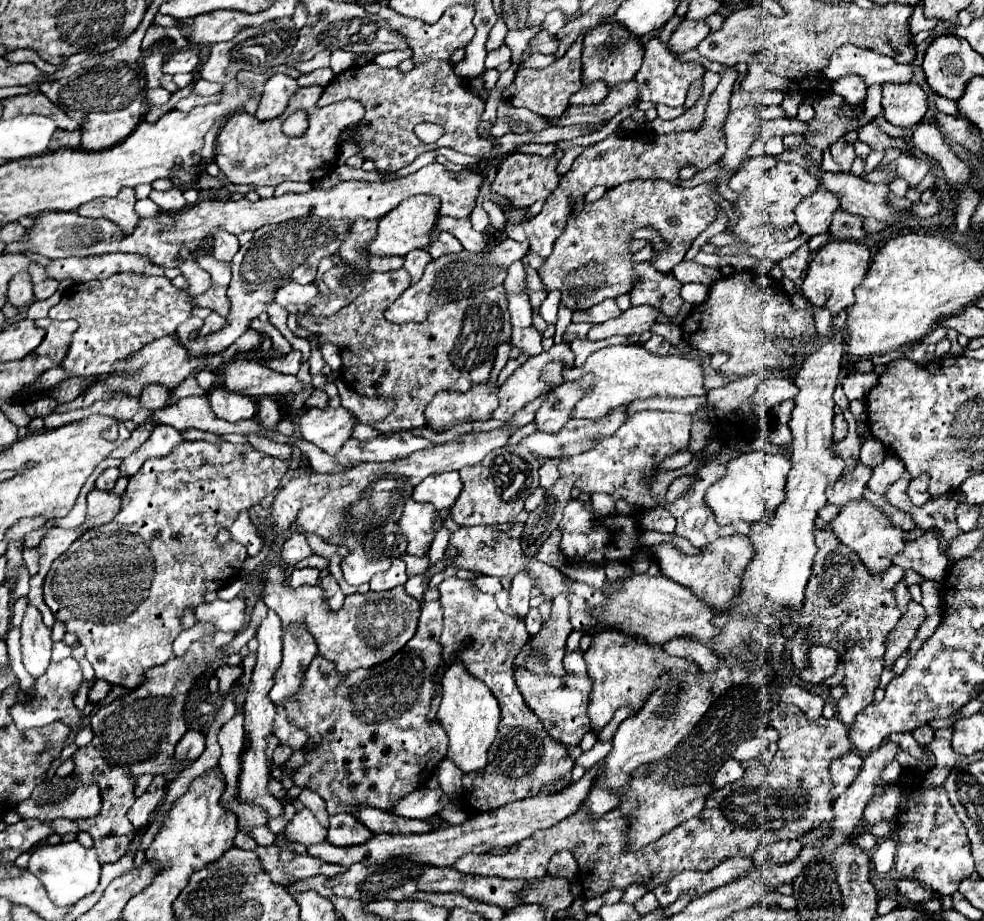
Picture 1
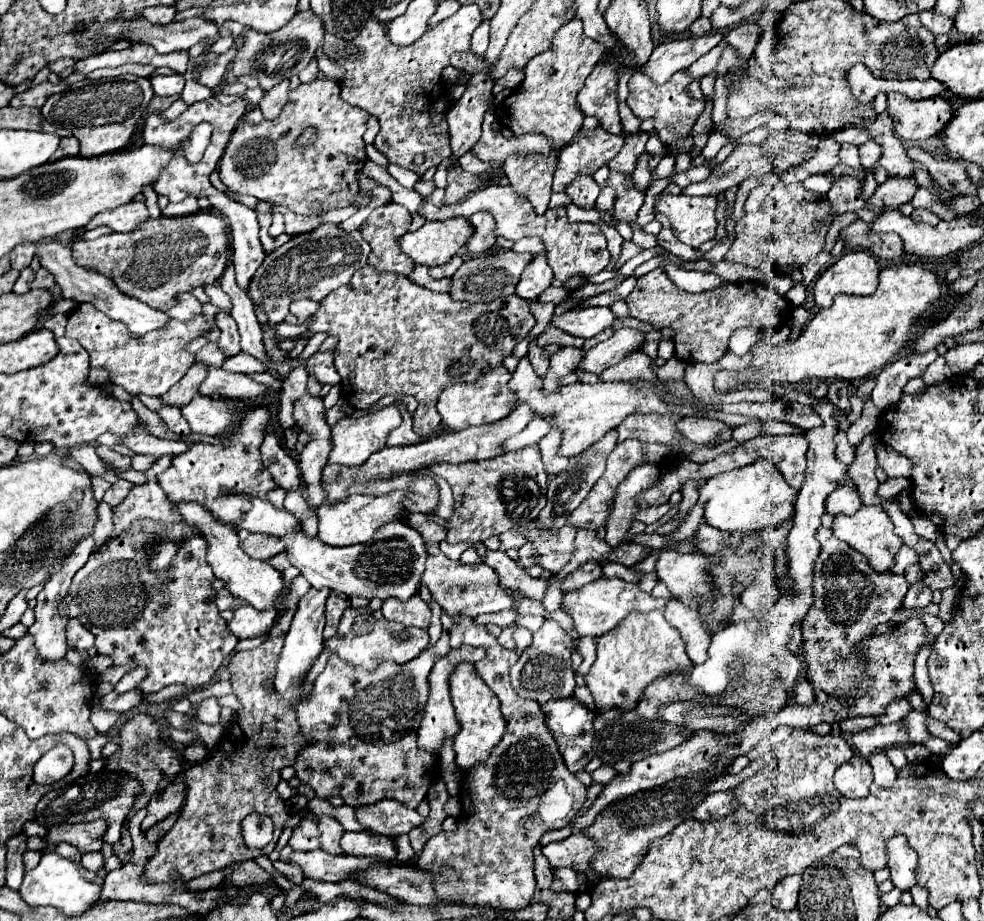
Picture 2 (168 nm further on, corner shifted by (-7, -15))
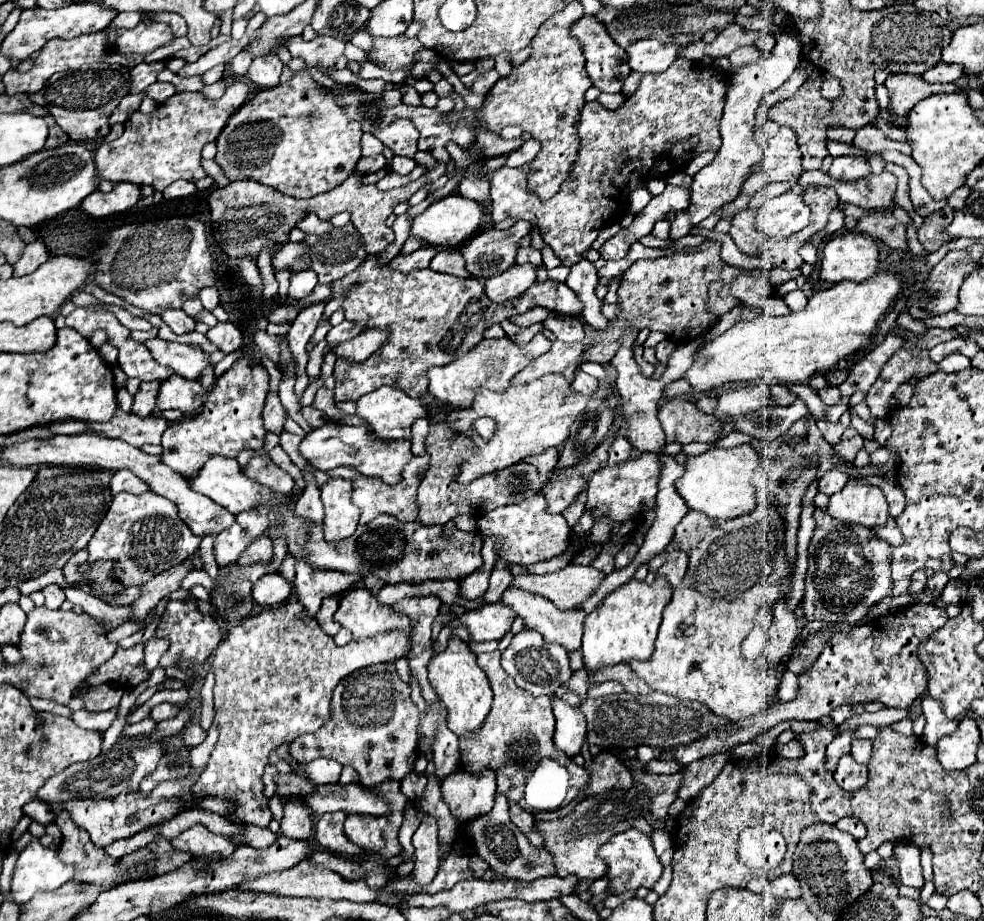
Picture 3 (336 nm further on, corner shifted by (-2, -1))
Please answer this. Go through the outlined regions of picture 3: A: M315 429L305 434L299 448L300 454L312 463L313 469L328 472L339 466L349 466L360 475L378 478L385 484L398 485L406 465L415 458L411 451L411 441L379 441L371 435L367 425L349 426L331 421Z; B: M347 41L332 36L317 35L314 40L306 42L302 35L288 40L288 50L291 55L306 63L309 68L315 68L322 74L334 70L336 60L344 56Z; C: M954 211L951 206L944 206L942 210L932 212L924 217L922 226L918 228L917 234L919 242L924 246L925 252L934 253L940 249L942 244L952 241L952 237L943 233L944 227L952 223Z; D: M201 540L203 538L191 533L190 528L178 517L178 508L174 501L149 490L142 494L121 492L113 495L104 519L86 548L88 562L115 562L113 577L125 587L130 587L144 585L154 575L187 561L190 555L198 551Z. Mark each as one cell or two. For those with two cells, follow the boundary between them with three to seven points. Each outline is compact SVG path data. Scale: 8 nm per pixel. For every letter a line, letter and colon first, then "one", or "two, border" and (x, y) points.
A: one
B: one
C: one
D: one

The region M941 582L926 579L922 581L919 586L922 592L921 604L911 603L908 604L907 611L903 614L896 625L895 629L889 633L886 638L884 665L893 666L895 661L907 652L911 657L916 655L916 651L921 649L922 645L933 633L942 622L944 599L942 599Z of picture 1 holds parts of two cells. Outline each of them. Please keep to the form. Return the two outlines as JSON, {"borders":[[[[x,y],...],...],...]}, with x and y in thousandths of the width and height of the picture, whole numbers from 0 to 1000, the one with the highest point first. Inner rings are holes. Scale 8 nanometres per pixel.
{"borders":[[[[941,628],[934,636],[937,643],[936,657],[939,659],[939,663],[941,663],[941,674],[933,683],[929,694],[925,696],[925,700],[923,700],[921,708],[926,713],[931,711],[931,707],[936,705],[938,698],[950,687],[952,681],[957,675],[959,650],[957,650],[956,636],[956,632]]],[[[923,656],[910,683],[900,693],[898,722],[908,723],[910,718],[922,707],[925,696],[929,694],[933,683],[941,674],[941,663],[936,656]]]]}

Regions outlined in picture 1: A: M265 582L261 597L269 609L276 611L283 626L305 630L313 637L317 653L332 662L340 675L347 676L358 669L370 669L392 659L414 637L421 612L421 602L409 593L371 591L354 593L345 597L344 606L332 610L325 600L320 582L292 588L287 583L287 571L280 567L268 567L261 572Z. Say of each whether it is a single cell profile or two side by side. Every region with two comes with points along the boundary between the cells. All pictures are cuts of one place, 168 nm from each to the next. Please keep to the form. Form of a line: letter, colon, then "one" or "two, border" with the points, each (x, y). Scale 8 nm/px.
A: one

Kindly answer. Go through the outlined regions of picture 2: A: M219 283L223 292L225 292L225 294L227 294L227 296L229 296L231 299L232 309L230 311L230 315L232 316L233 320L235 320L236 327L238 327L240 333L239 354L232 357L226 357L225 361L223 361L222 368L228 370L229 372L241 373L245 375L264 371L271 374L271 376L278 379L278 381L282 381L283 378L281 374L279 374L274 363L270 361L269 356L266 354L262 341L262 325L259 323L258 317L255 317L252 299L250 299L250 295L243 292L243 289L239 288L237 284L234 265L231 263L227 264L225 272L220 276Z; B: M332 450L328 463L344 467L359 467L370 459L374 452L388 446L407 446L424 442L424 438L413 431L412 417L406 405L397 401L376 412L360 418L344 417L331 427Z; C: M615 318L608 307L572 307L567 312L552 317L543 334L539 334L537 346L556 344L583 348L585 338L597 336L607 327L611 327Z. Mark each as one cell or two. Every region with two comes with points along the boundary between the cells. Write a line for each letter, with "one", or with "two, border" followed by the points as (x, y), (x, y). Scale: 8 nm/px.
A: two, border (240, 351), (252, 355), (263, 365), (264, 370)
B: two, border (395, 404), (400, 410), (402, 420), (387, 437), (388, 444)
C: two, border (550, 324), (567, 333), (583, 339)

